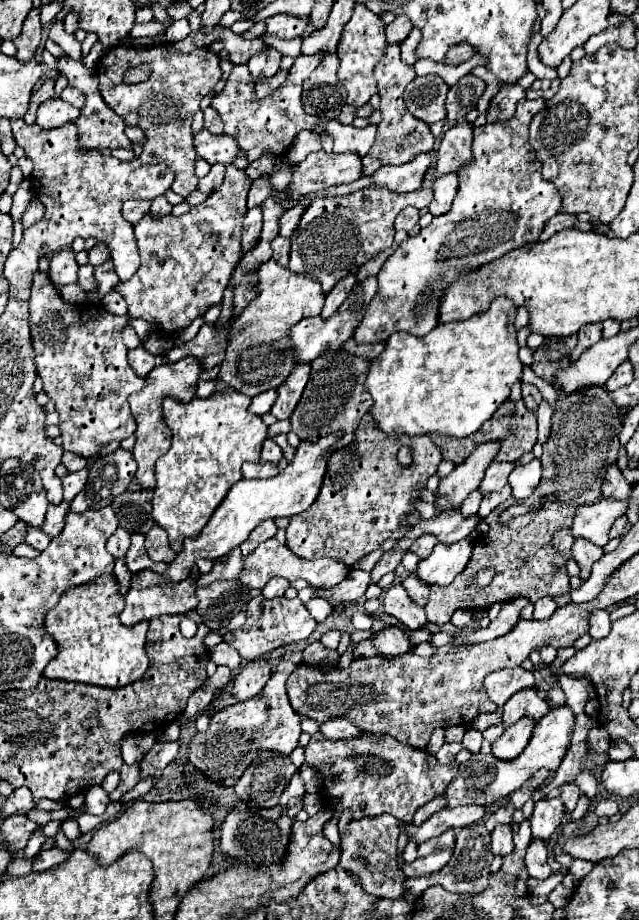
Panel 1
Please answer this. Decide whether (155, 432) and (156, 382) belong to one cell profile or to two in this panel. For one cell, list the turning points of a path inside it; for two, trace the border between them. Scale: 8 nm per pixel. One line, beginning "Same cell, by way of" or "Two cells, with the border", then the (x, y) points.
Same cell, by way of (157, 409)

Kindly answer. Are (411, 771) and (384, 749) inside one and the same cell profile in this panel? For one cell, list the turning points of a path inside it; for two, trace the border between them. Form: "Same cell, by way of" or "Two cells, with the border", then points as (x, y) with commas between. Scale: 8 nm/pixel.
Same cell, by way of (402, 754)

